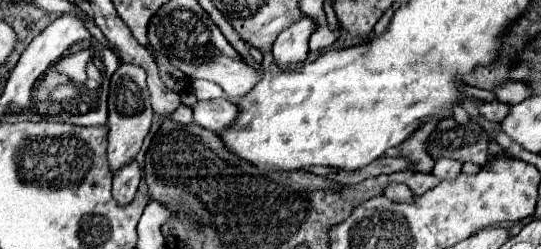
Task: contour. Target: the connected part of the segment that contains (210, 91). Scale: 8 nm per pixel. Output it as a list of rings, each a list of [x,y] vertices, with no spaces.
[[[194,81],[192,89],[198,99],[216,99],[224,95],[224,91],[216,83],[210,83],[210,81]]]

